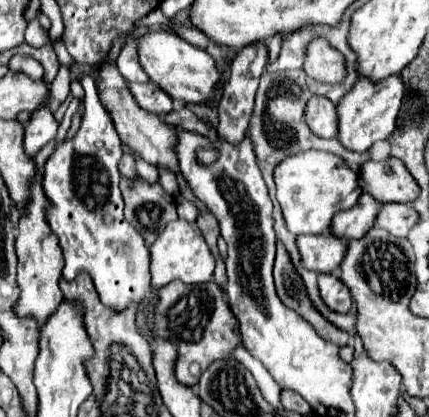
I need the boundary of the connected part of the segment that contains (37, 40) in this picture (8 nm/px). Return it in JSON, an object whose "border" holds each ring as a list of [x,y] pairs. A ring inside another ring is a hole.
{"border":[[[32,20],[30,24],[27,24],[25,31],[25,42],[35,48],[40,48],[50,42],[50,38],[44,34],[44,30],[40,28],[38,20]]]}

